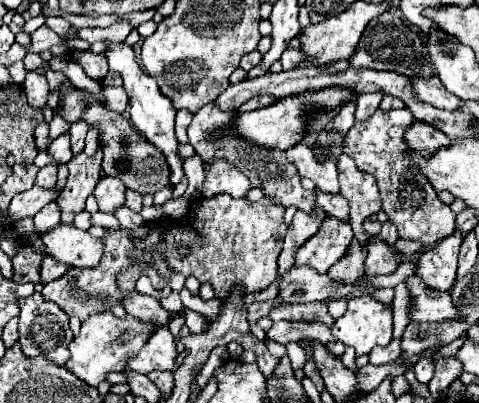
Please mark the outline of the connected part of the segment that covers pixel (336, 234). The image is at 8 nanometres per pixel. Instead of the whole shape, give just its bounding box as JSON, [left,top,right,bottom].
[294,215,350,273]

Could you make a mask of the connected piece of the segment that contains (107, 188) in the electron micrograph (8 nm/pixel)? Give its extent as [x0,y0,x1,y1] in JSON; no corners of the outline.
[94,177,124,213]

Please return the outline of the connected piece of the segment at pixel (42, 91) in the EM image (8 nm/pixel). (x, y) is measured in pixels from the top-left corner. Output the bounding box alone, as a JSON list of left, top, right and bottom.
[24,71,48,109]

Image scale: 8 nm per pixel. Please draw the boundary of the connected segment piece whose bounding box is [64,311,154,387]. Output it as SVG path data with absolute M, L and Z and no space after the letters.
M110 311L90 315L86 321L82 321L80 335L74 337L74 341L68 345L70 349L70 359L64 365L70 373L74 373L78 379L82 379L88 385L98 385L104 381L106 373L110 371L122 371L128 363L128 357L136 355L148 335L154 331L152 323L142 323L140 319L126 315L124 319L114 317Z

